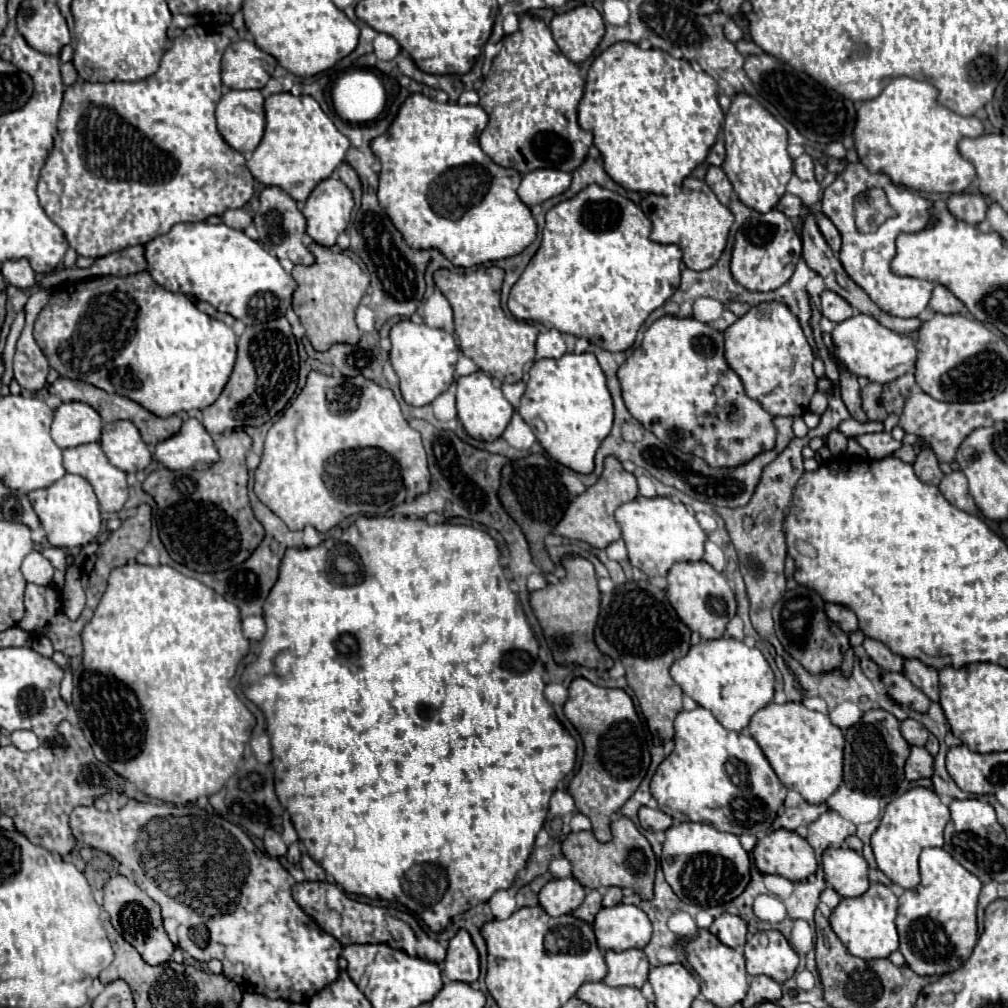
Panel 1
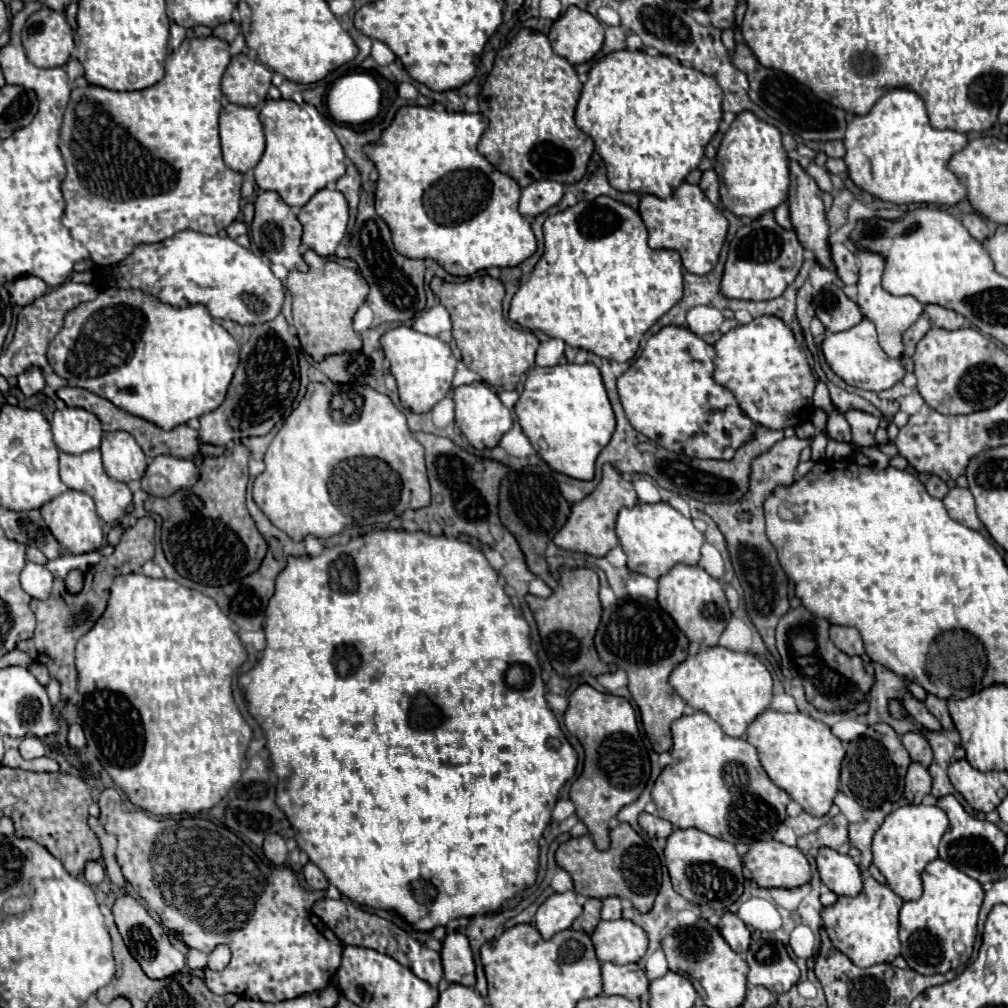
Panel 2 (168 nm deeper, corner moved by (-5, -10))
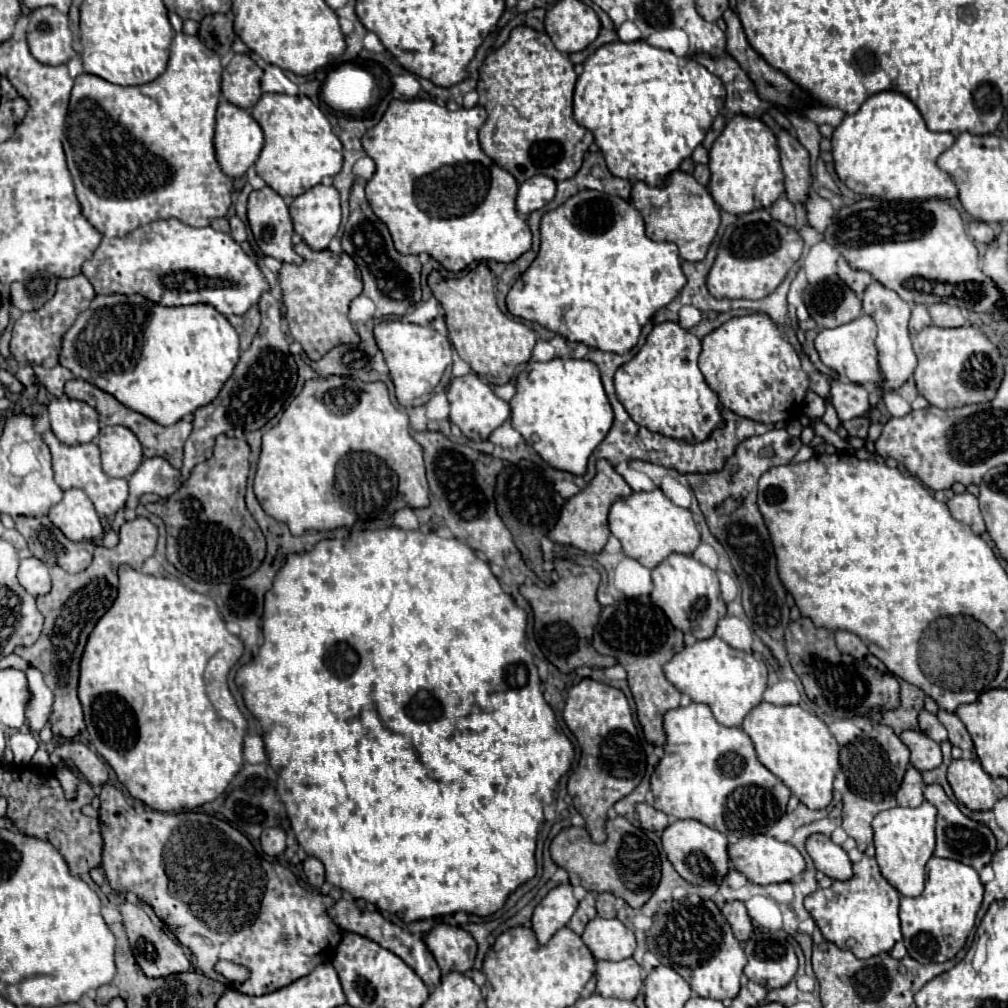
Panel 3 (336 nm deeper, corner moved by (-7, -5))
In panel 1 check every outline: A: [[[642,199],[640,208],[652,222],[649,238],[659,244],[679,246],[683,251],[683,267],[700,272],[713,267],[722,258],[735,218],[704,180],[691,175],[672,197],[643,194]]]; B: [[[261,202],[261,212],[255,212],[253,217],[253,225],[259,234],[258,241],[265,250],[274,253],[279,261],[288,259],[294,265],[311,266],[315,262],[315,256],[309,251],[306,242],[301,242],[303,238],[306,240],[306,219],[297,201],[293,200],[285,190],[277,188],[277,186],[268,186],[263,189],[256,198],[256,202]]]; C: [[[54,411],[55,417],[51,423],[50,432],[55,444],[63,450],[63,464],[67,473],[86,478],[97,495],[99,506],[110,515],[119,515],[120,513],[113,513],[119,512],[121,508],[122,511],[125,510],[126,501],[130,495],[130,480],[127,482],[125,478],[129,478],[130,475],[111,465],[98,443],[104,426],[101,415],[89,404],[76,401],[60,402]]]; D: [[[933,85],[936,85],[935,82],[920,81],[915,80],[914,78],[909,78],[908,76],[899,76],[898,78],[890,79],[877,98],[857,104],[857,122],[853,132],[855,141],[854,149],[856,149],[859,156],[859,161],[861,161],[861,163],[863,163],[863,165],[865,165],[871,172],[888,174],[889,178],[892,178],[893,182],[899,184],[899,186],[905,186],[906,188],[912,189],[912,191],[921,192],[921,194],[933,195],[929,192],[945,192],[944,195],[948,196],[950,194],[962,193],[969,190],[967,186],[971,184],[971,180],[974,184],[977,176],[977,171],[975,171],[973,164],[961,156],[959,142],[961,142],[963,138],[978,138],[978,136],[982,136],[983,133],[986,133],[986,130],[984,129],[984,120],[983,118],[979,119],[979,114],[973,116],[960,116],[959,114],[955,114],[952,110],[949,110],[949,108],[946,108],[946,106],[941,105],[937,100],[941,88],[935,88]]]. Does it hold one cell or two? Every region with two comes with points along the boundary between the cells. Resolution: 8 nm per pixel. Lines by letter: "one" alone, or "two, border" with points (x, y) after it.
A: one
B: one
C: two, border (97, 442), (92, 441), (73, 447), (66, 447), (63, 450)
D: one

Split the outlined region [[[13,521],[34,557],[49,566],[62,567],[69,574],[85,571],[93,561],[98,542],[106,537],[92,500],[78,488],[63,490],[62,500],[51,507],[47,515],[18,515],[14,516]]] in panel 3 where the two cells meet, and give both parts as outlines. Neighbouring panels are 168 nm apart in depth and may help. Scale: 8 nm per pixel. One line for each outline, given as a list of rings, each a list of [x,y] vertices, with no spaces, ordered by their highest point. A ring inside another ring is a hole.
[[[78,488],[63,490],[62,500],[47,516],[70,541],[98,543],[106,537],[92,500]]]
[[[18,515],[14,516],[13,521],[16,523],[17,531],[28,542],[27,548],[31,550],[34,557],[40,559],[40,562],[47,563],[49,566],[62,567],[69,574],[85,571],[91,565],[98,543],[70,541],[58,527],[54,526],[47,515],[41,515],[40,517]]]

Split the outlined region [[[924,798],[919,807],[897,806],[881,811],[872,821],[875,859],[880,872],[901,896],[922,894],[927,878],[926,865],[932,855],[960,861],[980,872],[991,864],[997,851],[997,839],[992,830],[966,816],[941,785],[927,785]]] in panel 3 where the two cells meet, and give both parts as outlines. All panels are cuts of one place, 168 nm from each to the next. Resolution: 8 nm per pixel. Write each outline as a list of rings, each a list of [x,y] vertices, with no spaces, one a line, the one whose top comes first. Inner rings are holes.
[[[927,785],[924,788],[924,798],[937,809],[934,855],[960,861],[960,863],[974,868],[976,872],[980,872],[983,867],[991,864],[997,851],[997,839],[988,826],[985,826],[984,823],[973,821],[970,817],[966,816],[959,809],[959,804],[950,799],[950,796],[944,792],[941,785]]]
[[[924,800],[919,807],[894,807],[881,811],[872,821],[875,859],[884,879],[901,896],[916,897],[922,894],[927,878],[927,862],[936,847],[937,809]]]

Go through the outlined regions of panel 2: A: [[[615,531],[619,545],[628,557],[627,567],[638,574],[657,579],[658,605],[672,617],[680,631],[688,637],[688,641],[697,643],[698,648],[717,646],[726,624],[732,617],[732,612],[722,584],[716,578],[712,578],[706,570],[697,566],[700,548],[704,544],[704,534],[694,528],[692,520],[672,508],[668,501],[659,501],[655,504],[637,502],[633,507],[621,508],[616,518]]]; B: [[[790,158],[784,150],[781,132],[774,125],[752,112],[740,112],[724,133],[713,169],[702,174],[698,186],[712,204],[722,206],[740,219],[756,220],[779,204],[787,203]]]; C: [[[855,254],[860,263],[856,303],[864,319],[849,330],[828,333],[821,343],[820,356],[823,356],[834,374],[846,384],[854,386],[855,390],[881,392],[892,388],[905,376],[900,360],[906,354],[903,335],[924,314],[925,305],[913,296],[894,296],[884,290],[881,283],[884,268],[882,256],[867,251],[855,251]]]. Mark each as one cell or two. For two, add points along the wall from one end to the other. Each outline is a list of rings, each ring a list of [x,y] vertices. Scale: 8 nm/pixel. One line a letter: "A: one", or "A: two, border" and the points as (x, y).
A: two, border (696, 565), (676, 563), (656, 578)
B: two, border (714, 169), (718, 179), (718, 195), (721, 205)
C: two, border (864, 317), (867, 317), (875, 327), (877, 341), (881, 349), (891, 357), (899, 359)

